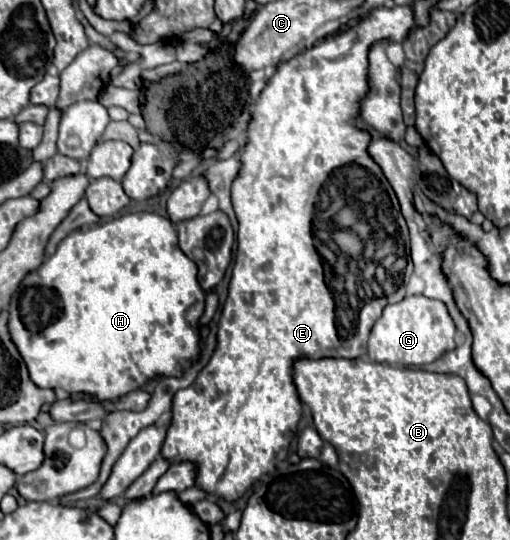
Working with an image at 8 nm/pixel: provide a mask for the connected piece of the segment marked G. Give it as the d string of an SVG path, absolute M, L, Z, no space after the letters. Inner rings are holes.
M407 296L397 304L383 310L383 316L375 322L367 354L373 362L397 364L397 366L423 366L435 362L443 352L455 348L455 324L443 302L427 296Z

